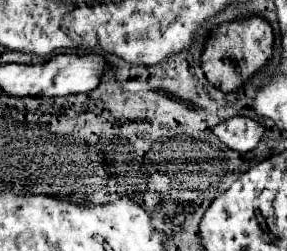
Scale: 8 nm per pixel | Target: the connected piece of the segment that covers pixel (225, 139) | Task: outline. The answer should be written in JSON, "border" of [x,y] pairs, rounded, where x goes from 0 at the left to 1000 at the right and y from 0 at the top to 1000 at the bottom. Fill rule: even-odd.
{"border":[[[868,462],[791,470],[784,486],[770,486],[742,510],[742,534],[777,574],[791,574],[805,598],[826,598],[826,606],[882,598],[902,574],[916,526],[923,526],[923,510],[902,486],[875,478]]]}

